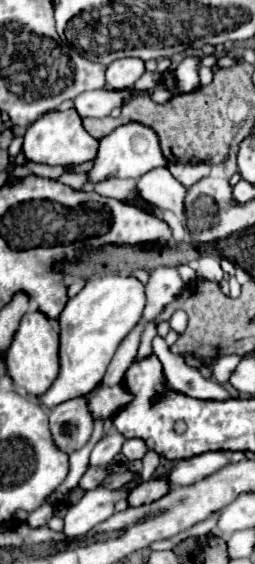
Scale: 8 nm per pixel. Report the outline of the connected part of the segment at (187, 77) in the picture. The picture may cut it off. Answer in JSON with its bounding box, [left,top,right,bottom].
[174,58,200,92]

